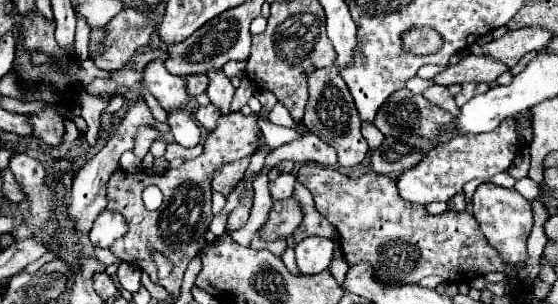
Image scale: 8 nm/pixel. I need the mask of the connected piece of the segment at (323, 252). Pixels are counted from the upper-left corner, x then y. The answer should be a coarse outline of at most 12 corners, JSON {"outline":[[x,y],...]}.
{"outline":[[309,236],[295,246],[299,272],[313,276],[327,270],[335,244]]}

